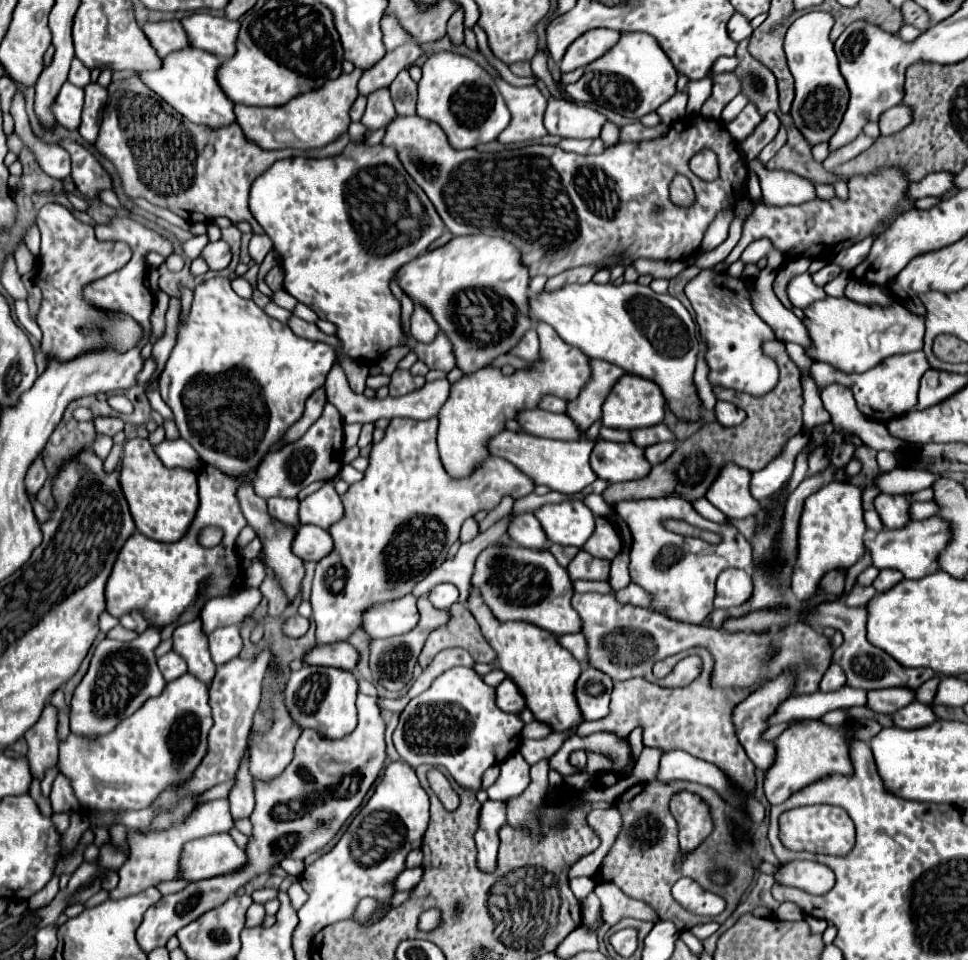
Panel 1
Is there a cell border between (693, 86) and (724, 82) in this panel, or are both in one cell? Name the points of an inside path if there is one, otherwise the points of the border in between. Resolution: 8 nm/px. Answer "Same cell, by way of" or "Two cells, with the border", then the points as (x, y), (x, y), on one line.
Two cells, with the border (701, 114), (702, 105), (704, 105), (706, 99), (710, 97), (712, 92), (713, 83), (711, 76)

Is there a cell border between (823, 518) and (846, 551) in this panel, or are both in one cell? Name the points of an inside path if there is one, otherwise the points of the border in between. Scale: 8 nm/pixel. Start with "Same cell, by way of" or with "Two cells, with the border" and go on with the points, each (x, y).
Same cell, by way of (833, 527)

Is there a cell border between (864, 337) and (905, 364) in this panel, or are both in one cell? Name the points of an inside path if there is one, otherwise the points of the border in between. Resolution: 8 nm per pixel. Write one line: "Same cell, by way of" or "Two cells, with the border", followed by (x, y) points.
Two cells, with the border (814, 362), (827, 363), (827, 366), (832, 366), (843, 374), (862, 374), (877, 367), (884, 359), (890, 358), (892, 355), (904, 355), (923, 350)

